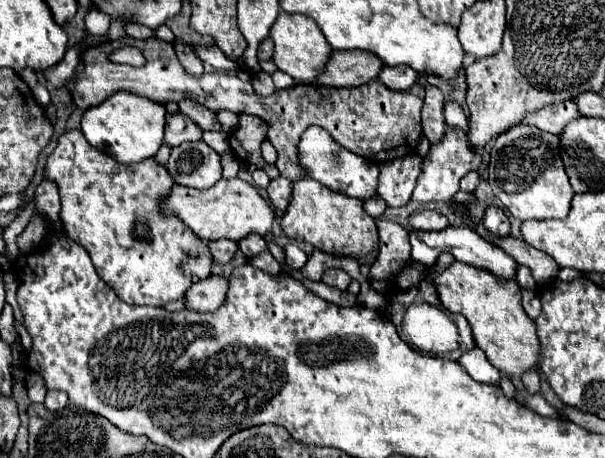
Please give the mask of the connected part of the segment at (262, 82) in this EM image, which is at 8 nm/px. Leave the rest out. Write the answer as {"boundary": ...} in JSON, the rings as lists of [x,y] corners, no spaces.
{"boundary":[[[263,71],[257,73],[257,75],[253,75],[253,89],[255,89],[261,97],[267,97],[276,90],[271,75],[267,75],[267,73],[263,73]]]}

